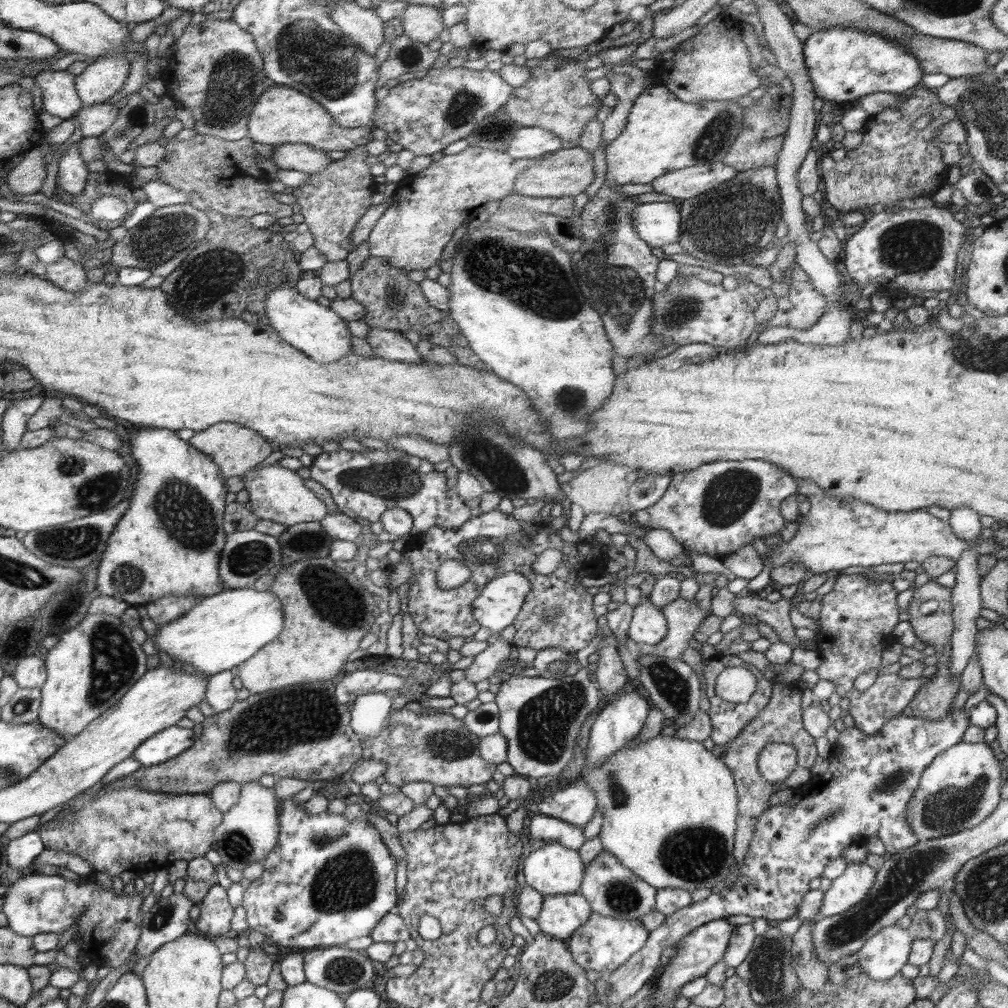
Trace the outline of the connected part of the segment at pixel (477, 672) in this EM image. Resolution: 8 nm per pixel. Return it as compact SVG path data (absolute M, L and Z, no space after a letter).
M498 639L474 658L471 666L464 671L464 679L474 684L488 680L514 654L514 647L504 639Z

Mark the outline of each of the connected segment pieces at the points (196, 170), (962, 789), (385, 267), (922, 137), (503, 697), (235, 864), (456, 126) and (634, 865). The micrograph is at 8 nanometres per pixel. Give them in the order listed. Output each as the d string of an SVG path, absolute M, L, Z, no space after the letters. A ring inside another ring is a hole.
M199 134L189 140L179 140L172 138L171 142L163 149L162 160L156 166L160 171L159 176L173 188L187 192L191 196L190 204L198 207L199 210L213 209L224 215L246 217L250 219L257 214L268 214L280 219L282 215L292 217L292 206L280 204L280 194L272 190L272 178L268 172L260 166L260 150L256 150L254 139L231 142L220 139L218 136Z
M962 741L936 757L923 774L919 788L916 789L915 796L908 804L908 822L912 824L912 830L920 836L920 841L971 829L988 818L988 815L992 814L996 805L1002 800L1000 796L1002 770L1003 768L1000 768L992 748L984 742L968 744Z
M369 256L359 270L351 274L348 283L351 297L366 307L362 318L370 327L386 328L406 334L408 330L422 331L424 327L440 322L449 314L432 306L420 286L412 282L407 272L392 266L385 258Z
M920 86L920 96L904 97L898 105L882 110L871 116L869 121L862 127L862 143L855 149L846 153L846 158L842 162L834 162L830 155L822 158L820 170L822 170L822 182L826 186L826 198L838 212L846 214L852 211L865 211L866 208L876 204L886 206L893 205L896 201L912 199L920 196L931 197L936 191L945 185L947 168L942 161L942 152L933 143L935 130L950 122L956 116L956 109L940 102L936 90ZM930 114L931 123L926 130L916 131L914 122L922 116Z
M582 668L577 674L562 679L514 676L500 684L500 691L496 694L495 701L500 709L499 733L506 737L507 760L505 762L512 766L516 774L524 777L530 776L532 781L540 776L562 774L568 760L572 758L572 748L574 748L576 734L578 734L582 722L602 702L601 691L594 688L588 674L588 670Z
M258 781L242 785L238 803L224 813L223 824L215 830L215 842L211 850L218 852L222 865L242 870L250 863L267 860L268 853L279 844L281 824L278 824L276 806L278 802L274 788L264 788Z
M447 64L444 66L435 65L432 68L428 69L428 73L422 78L413 78L412 76L401 79L400 83L396 86L390 88L389 94L380 101L380 106L375 110L375 124L374 129L382 129L388 133L390 139L394 141L395 144L400 144L404 147L405 150L412 152L414 155L418 156L431 156L437 152L441 152L446 149L450 144L466 139L468 136L471 136L476 128L479 126L480 122L484 120L487 116L496 113L497 111L503 110L503 107L507 104L507 101L510 100L512 93L514 92L515 87L508 83L502 75L498 74L495 71L490 71L489 69L483 70L473 70L465 68L464 66L459 67L450 67Z
M661 734L646 741L632 740L597 768L587 768L585 761L579 780L588 782L596 792L598 809L604 812L599 834L604 850L614 854L638 878L657 889L682 889L690 893L696 888L712 889L726 880L730 864L734 864L732 836L736 833L738 792L728 766L701 742Z

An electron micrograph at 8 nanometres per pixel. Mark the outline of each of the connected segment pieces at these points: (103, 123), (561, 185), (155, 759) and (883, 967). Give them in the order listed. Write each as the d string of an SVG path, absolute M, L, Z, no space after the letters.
M100 103L84 106L76 114L75 124L82 131L83 138L100 137L108 127L114 124L118 113L120 113L120 106L117 104Z
M582 147L561 149L523 170L516 179L515 190L512 193L529 198L576 197L584 193L586 187L594 181L594 166L592 153L583 150Z
M174 725L144 741L132 758L138 760L143 768L156 766L179 757L191 749L193 744L195 744L195 731L192 728Z
M892 925L864 942L858 953L857 965L872 979L884 981L896 976L910 960L910 932Z

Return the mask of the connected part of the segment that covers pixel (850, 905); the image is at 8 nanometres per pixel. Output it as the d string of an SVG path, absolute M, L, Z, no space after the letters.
M866 861L848 863L846 870L831 882L831 887L824 894L823 907L818 918L831 917L848 912L866 899L875 886L876 870Z

